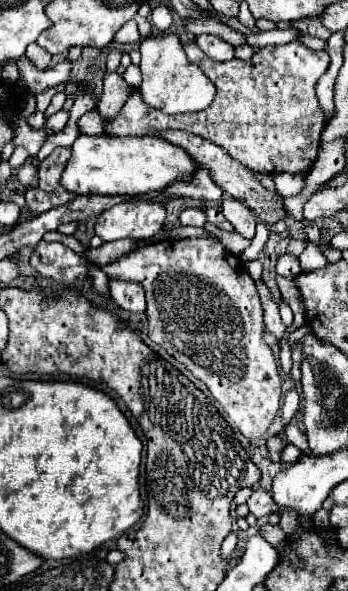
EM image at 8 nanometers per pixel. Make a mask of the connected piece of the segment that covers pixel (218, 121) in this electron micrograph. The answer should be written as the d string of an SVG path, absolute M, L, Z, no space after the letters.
M188 42L184 48L188 60L202 66L218 90L206 110L180 116L160 114L156 108L144 104L140 90L134 88L114 120L104 120L98 110L86 112L78 120L80 134L150 136L162 130L184 130L222 146L232 158L244 162L254 172L306 174L314 166L320 134L328 124L314 88L330 66L328 52L314 52L300 42L290 42L284 46L266 46L250 62L214 62L194 42Z

